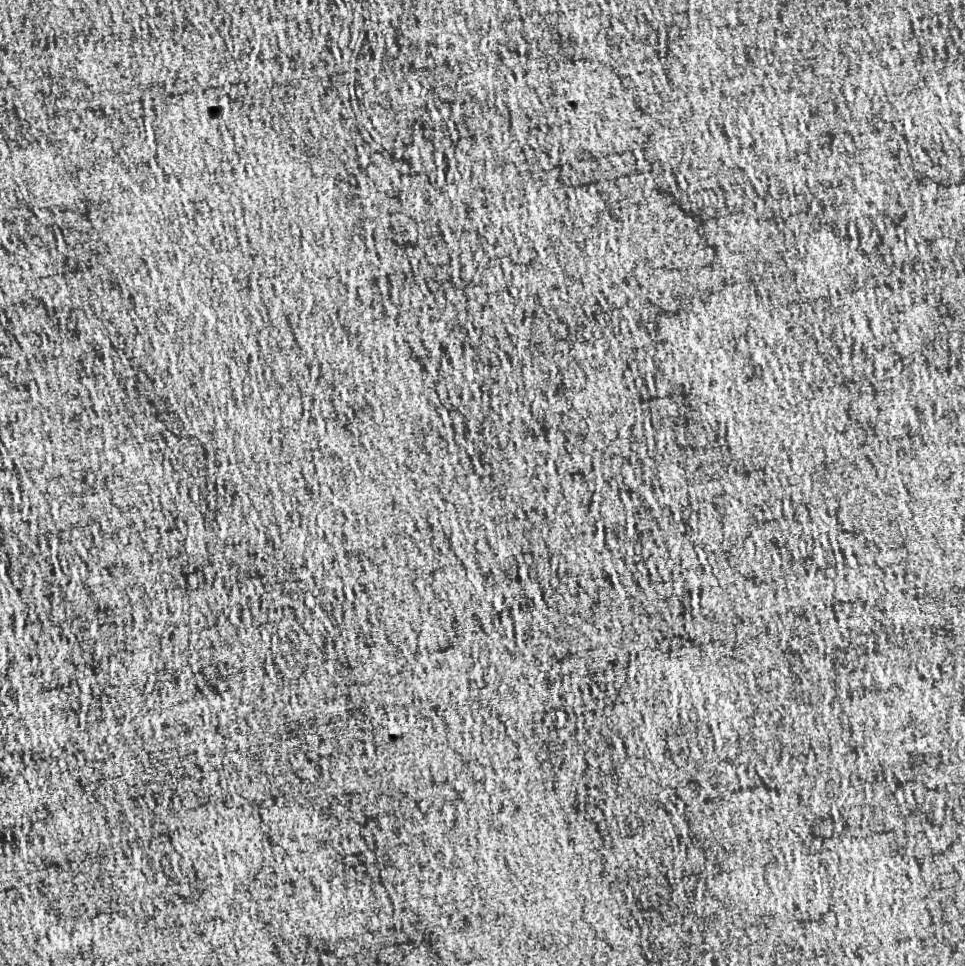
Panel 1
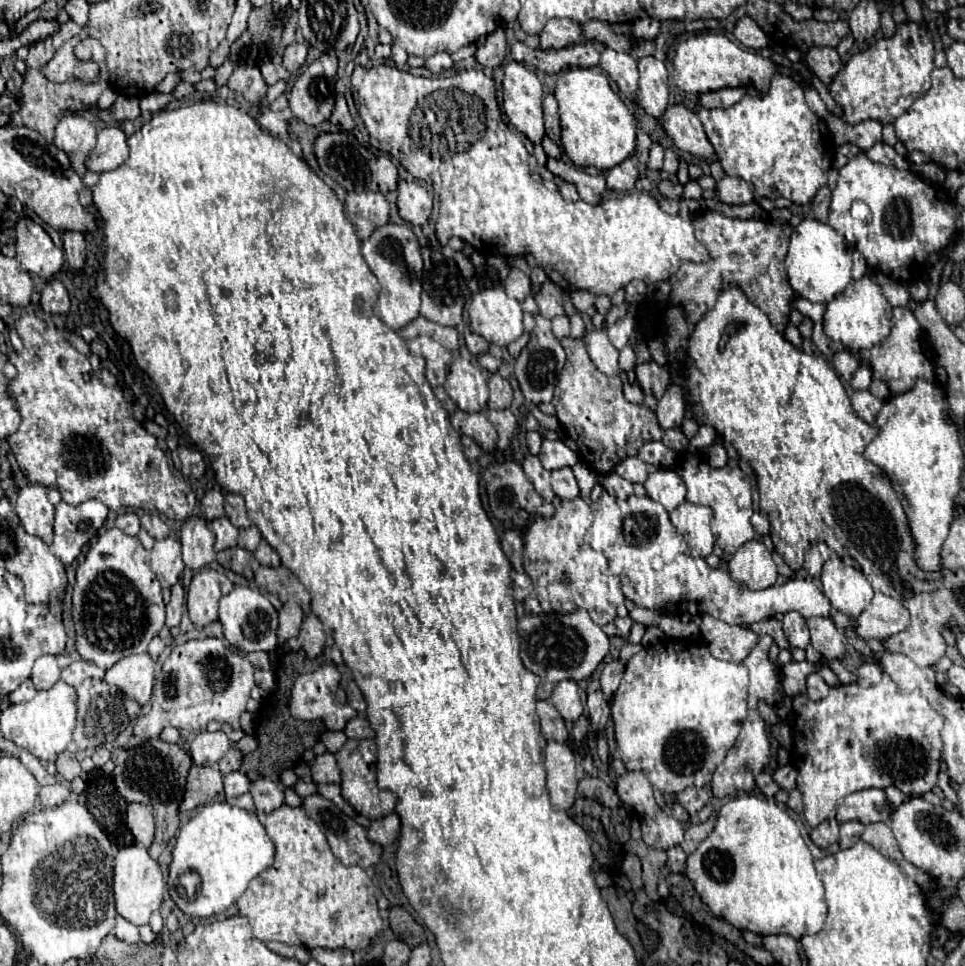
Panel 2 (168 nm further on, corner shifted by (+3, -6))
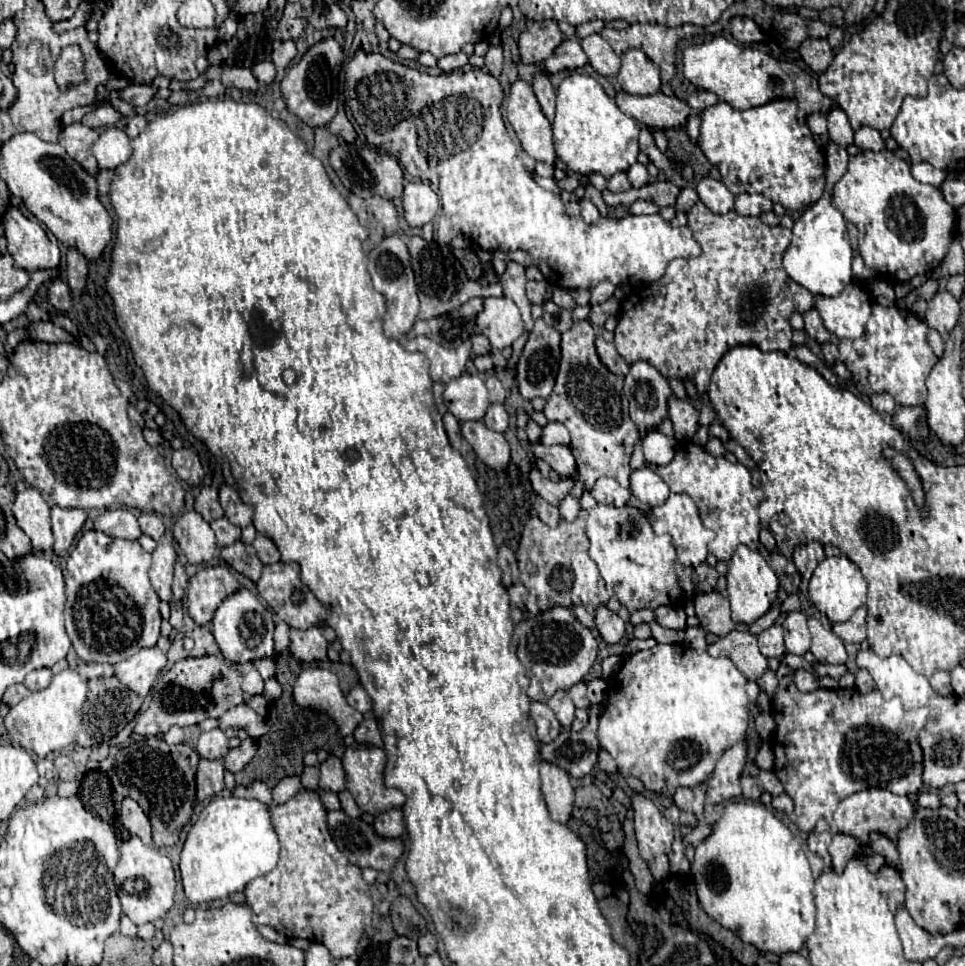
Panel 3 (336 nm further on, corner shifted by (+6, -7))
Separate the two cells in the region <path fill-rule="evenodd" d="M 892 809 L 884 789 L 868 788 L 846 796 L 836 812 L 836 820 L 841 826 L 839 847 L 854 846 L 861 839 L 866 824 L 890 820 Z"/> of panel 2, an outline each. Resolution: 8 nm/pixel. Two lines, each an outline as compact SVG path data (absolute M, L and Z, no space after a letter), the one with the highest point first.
M868 788L846 796L836 812L836 820L841 825L851 820L859 820L866 825L888 821L893 807L889 805L884 789Z
M859 820L844 822L840 826L838 844L841 849L851 848L856 842L859 842L865 829L865 825Z

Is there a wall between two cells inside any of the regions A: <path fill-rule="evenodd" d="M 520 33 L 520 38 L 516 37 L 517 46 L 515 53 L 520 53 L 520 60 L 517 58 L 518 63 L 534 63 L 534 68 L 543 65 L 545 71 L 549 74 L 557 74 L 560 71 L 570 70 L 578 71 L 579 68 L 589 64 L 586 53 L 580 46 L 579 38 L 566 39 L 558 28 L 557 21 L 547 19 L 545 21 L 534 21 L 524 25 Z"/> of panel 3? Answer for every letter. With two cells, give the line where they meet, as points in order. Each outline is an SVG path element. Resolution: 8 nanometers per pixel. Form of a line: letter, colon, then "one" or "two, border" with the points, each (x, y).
A: two, border (563, 38), (553, 51), (542, 64)

